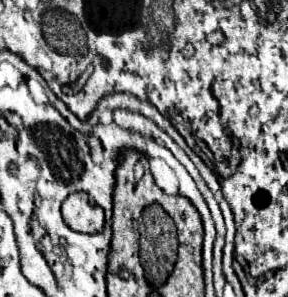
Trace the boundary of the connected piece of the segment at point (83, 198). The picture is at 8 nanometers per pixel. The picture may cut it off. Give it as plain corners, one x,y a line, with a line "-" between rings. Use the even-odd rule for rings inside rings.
85,192
69,194
61,204
61,214
71,230
85,234
93,234
101,230
105,222
103,210

